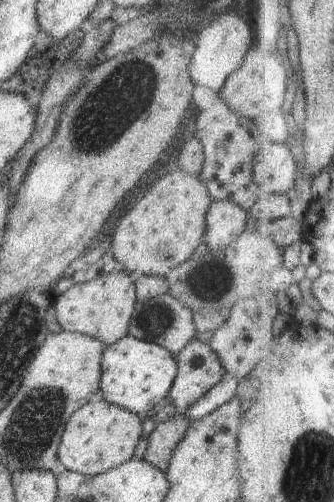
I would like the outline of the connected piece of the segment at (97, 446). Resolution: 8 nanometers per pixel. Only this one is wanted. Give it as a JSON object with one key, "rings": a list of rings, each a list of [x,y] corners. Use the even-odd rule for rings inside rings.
{"rings":[[[100,399],[98,403],[89,402],[70,417],[59,444],[58,460],[66,470],[77,472],[84,476],[96,476],[119,467],[126,461],[135,458],[136,446],[138,441],[142,439],[142,418],[118,405],[107,403],[103,399]]]}

